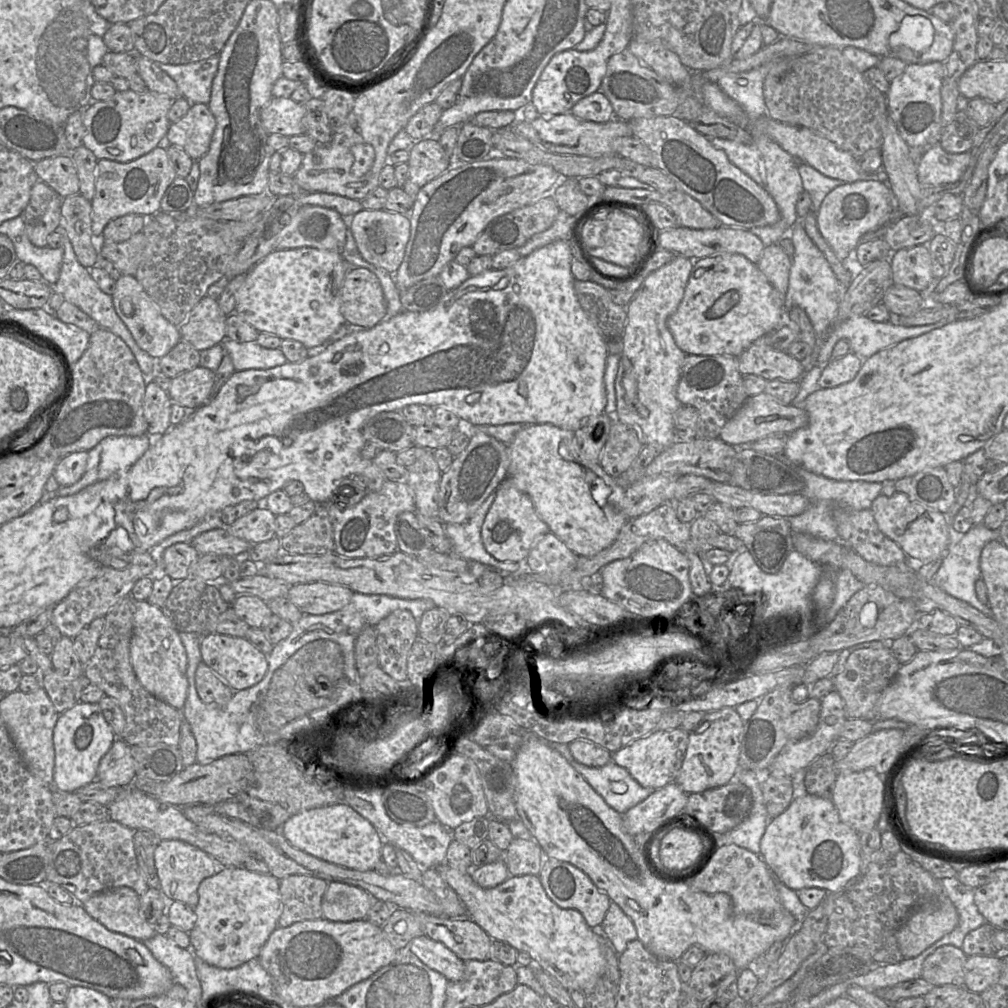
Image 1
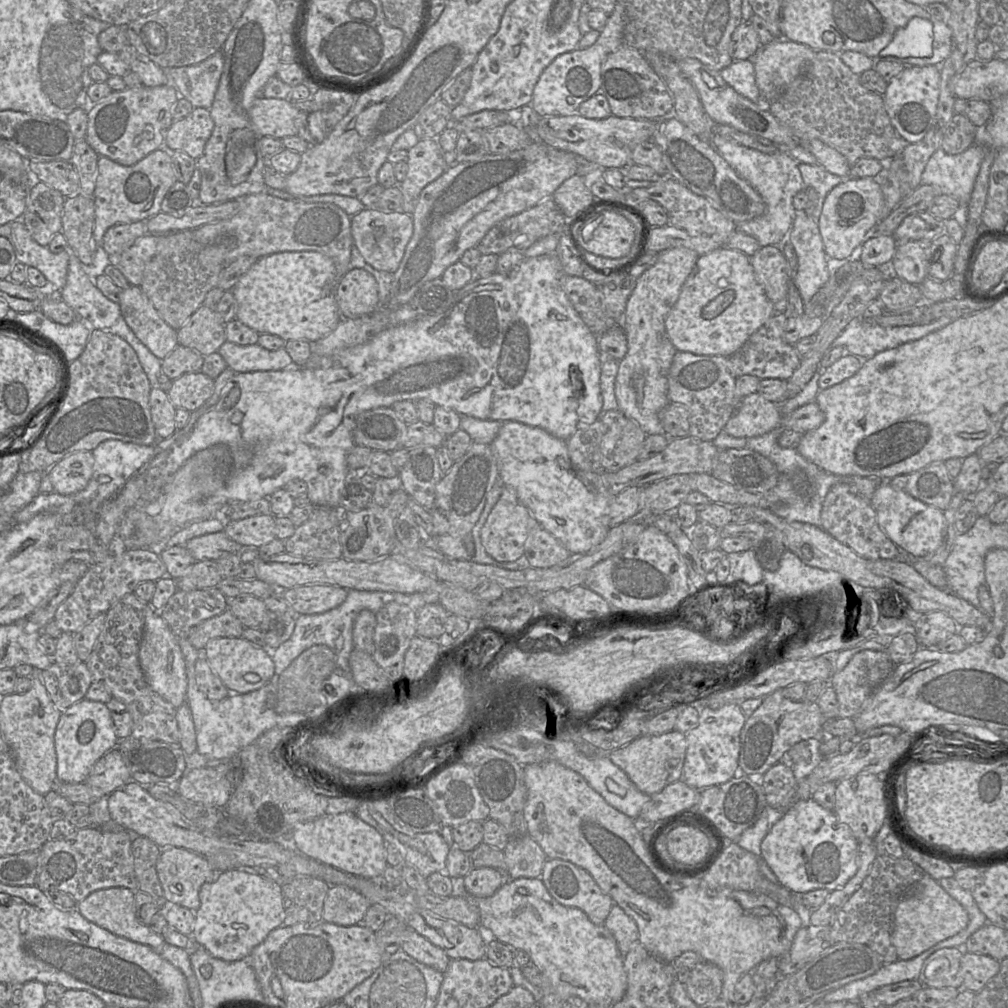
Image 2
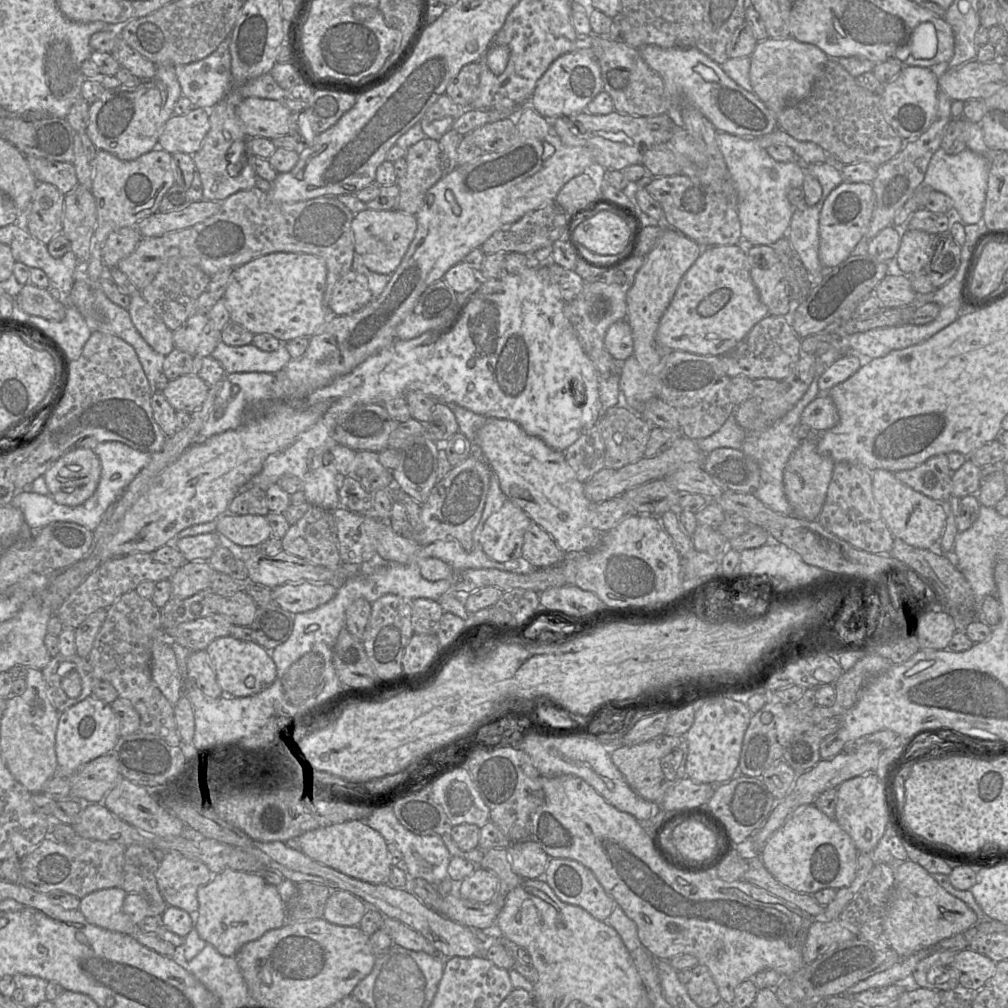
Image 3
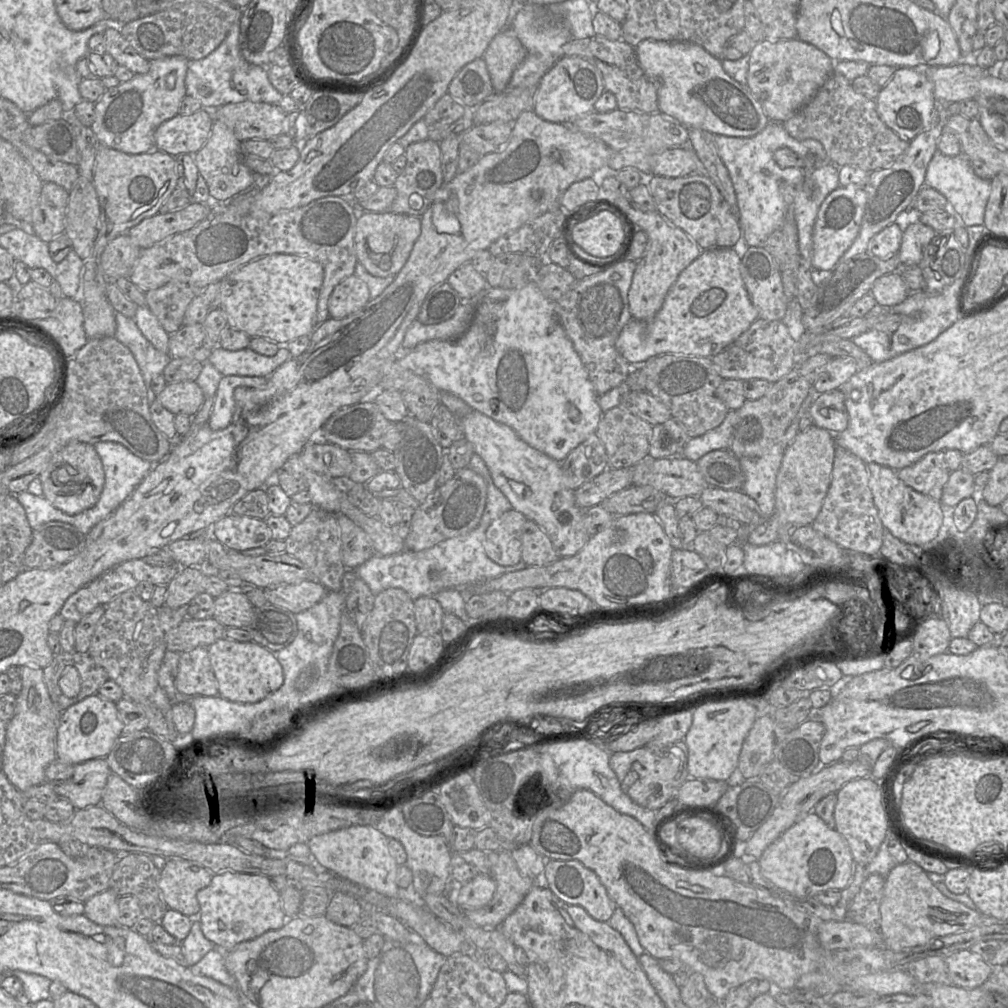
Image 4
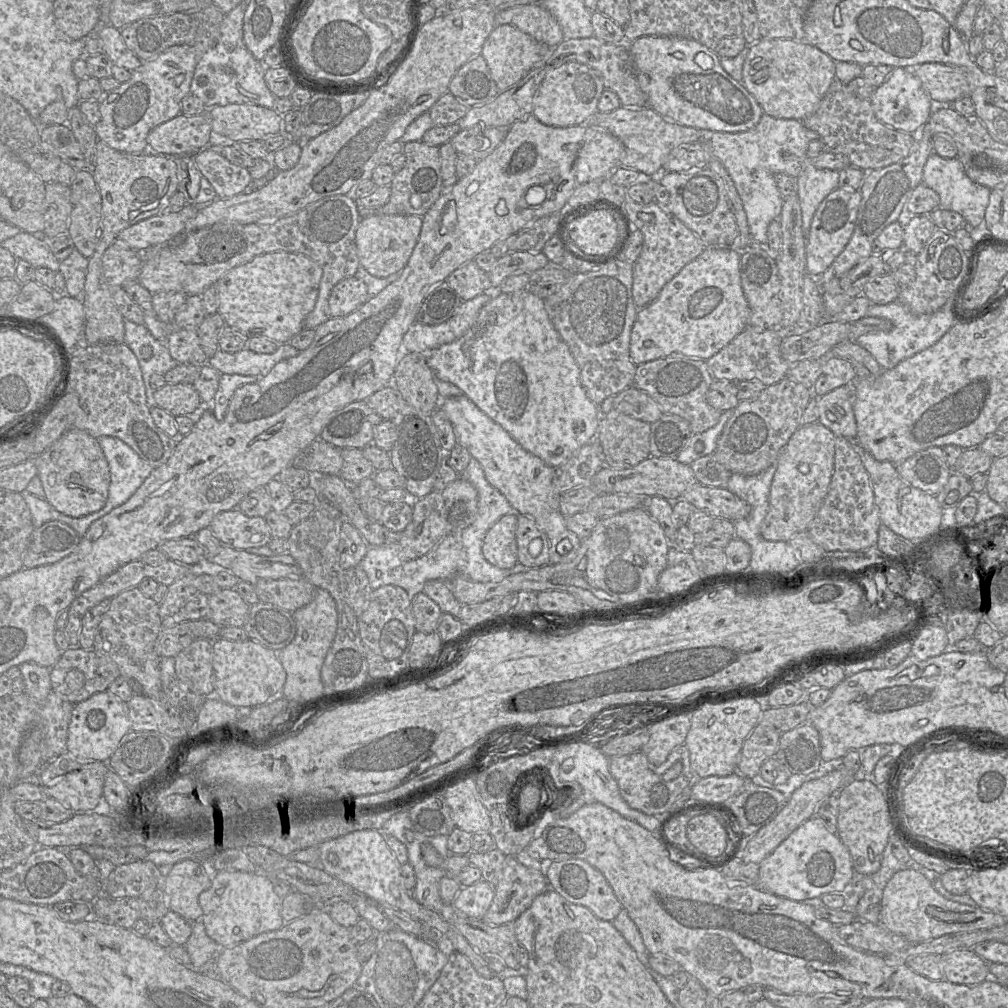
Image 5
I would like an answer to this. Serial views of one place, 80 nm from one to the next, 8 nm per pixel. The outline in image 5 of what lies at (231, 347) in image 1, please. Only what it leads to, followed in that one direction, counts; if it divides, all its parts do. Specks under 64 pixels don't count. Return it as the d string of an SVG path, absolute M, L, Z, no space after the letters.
M289 343L279 344L271 354L256 353L247 348L236 353L218 350L207 364L220 374L238 374L262 378L280 361L295 357L300 353Z

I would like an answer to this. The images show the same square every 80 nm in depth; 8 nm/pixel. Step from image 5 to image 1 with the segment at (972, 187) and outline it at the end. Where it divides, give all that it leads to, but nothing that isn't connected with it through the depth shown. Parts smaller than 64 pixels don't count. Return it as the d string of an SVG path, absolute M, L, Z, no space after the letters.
M936 144L919 159L918 180L922 186L954 183L964 174L969 161L969 152L948 153L940 144Z

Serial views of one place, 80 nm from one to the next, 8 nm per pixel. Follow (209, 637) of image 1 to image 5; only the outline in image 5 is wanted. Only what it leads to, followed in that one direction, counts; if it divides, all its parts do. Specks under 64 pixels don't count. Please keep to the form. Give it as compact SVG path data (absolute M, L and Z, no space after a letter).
M219 637L215 639L212 667L215 694L221 701L235 707L257 707L277 698L287 678L277 652L251 639L244 641L231 641Z

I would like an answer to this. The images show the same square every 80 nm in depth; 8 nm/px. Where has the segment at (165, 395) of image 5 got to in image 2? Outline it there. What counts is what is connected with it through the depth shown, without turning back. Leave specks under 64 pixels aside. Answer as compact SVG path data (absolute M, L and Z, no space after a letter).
M199 371L183 374L173 380L167 394L174 407L193 412L206 403L213 388L214 380Z

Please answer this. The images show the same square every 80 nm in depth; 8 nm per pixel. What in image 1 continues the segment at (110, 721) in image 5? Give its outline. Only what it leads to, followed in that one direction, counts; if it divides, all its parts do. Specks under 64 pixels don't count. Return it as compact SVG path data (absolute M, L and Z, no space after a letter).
M78 702L61 713L53 730L54 788L65 792L75 792L78 788L94 781L100 760L116 738L98 703Z

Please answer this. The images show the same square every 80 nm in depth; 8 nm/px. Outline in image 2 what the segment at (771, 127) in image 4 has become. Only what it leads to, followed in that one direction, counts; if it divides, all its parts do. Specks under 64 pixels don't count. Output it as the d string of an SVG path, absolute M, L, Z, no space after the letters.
M717 134L712 136L712 146L737 174L754 188L766 205L766 210L761 216L736 224L736 229L754 237L760 247L778 245L786 240L796 217L793 197L806 189L798 165L818 164L815 156L801 144L794 147L778 147L777 152L766 154Z

